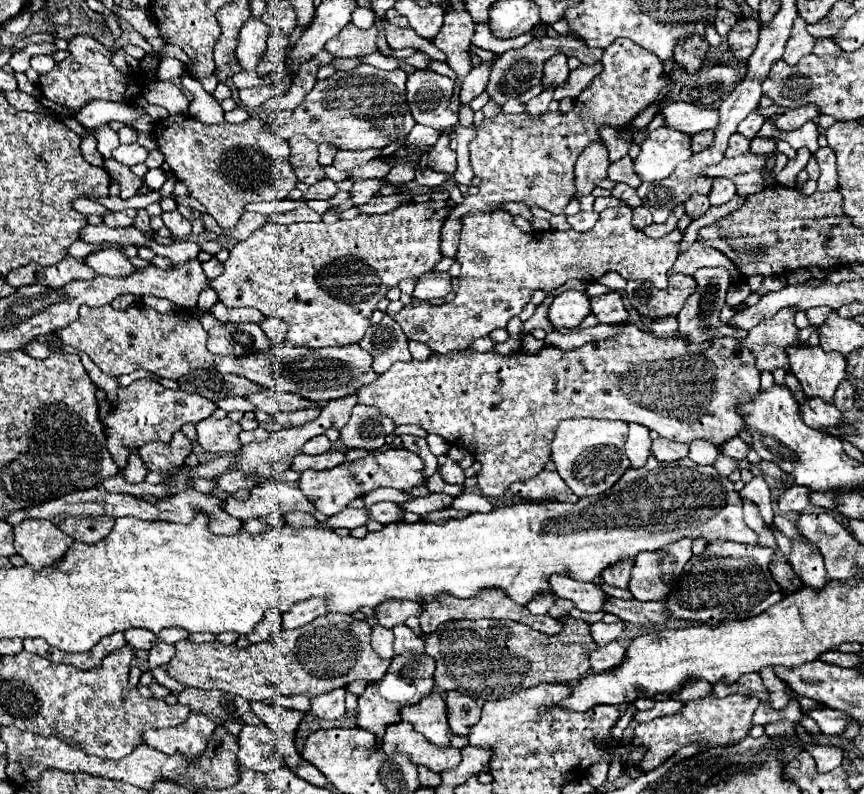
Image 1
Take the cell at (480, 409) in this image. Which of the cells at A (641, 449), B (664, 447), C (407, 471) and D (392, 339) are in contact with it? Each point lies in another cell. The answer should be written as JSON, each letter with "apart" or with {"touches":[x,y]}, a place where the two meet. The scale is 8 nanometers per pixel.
{"A":{"touches":[640,425]},"B":{"touches":[673,440]},"C":"apart","D":{"touches":[394,363]}}

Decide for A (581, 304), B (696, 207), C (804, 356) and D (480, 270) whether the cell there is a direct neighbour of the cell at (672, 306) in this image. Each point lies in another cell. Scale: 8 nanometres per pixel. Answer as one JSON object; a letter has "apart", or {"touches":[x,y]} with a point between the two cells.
{"A":"apart","B":"apart","C":"apart","D":{"touches":[641,279]}}

